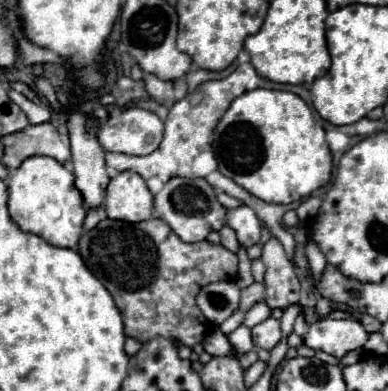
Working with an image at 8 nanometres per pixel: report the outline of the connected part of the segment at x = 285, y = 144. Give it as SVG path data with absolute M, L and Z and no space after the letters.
M258 88L238 96L216 126L212 134L212 148L218 160L218 170L264 202L298 202L300 198L306 198L314 190L326 186L332 178L332 154L326 144L324 128L316 124L308 104L286 90Z

